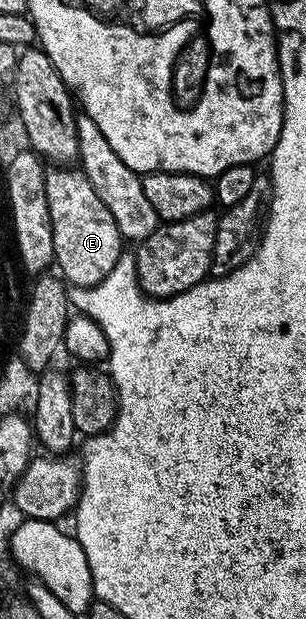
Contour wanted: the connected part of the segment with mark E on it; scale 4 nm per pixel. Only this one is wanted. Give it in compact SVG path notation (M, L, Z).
M55 166L46 171L45 198L49 202L49 218L53 230L55 264L62 279L77 288L91 288L124 255L125 239L120 234L113 215L93 190L92 183L77 168Z

